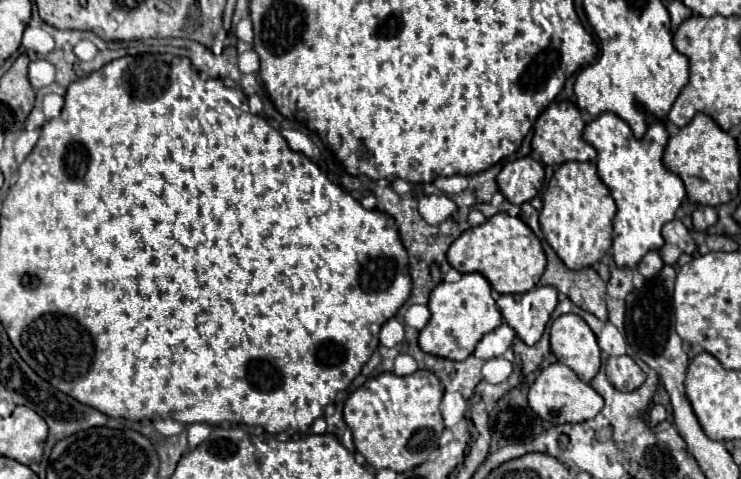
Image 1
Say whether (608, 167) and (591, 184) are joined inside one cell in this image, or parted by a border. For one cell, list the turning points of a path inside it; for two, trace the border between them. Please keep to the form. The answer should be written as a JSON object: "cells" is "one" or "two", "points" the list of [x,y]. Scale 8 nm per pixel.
{"cells":"two","points":[[596,163],[597,173],[601,181],[609,188],[617,204],[617,214],[613,219],[614,235],[609,253]]}

